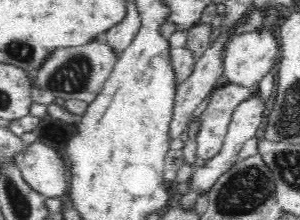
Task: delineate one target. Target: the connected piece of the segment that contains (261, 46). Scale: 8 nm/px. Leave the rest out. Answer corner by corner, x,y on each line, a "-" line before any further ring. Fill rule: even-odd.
254,30
234,34
226,41
222,56
222,72
228,84
244,88
258,86
279,58
276,36
271,30

